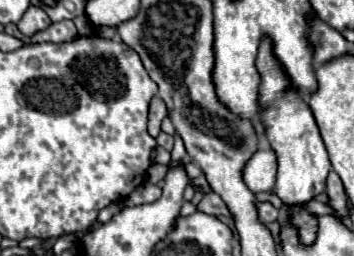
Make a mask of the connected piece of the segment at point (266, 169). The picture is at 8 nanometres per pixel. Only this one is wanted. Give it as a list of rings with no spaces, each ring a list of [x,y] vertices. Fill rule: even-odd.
[[[263,140],[259,142],[259,148],[255,152],[255,156],[247,162],[245,170],[243,170],[243,180],[247,184],[247,188],[251,192],[265,192],[265,190],[273,190],[275,186],[275,174],[277,174],[277,160],[273,150],[269,148],[269,144]]]

